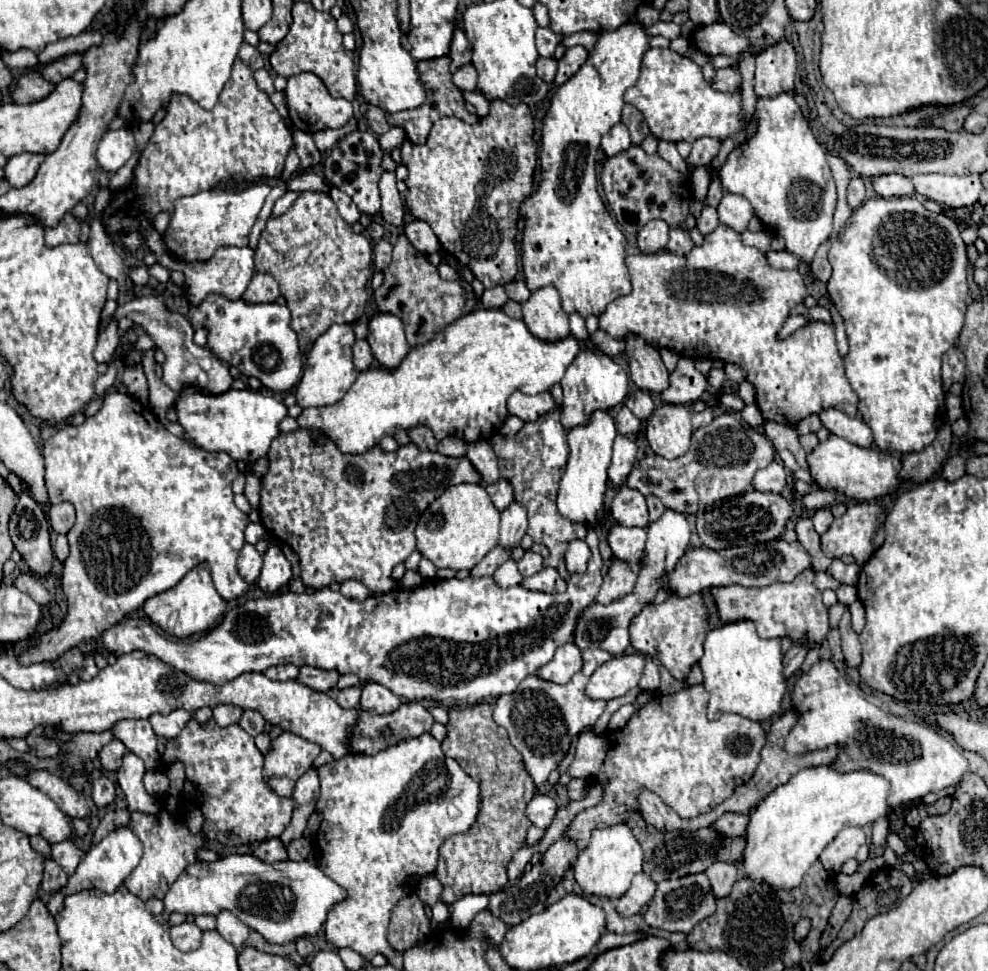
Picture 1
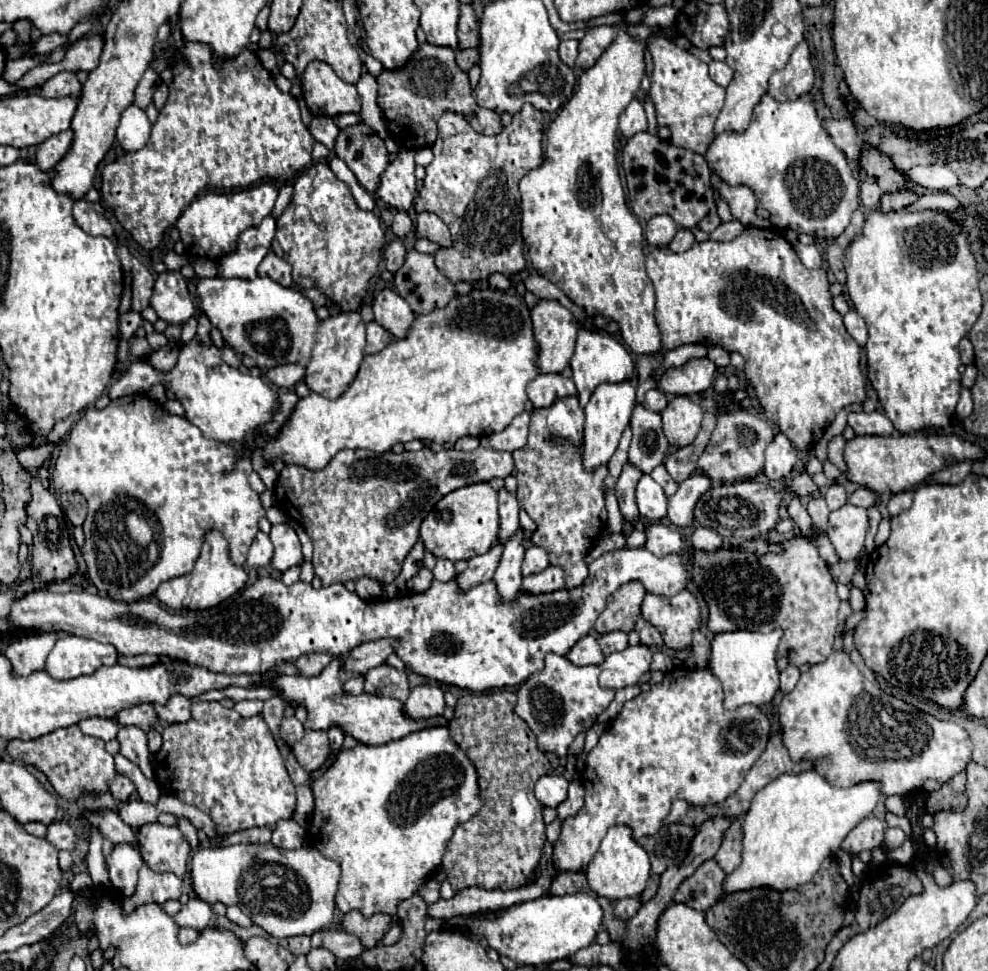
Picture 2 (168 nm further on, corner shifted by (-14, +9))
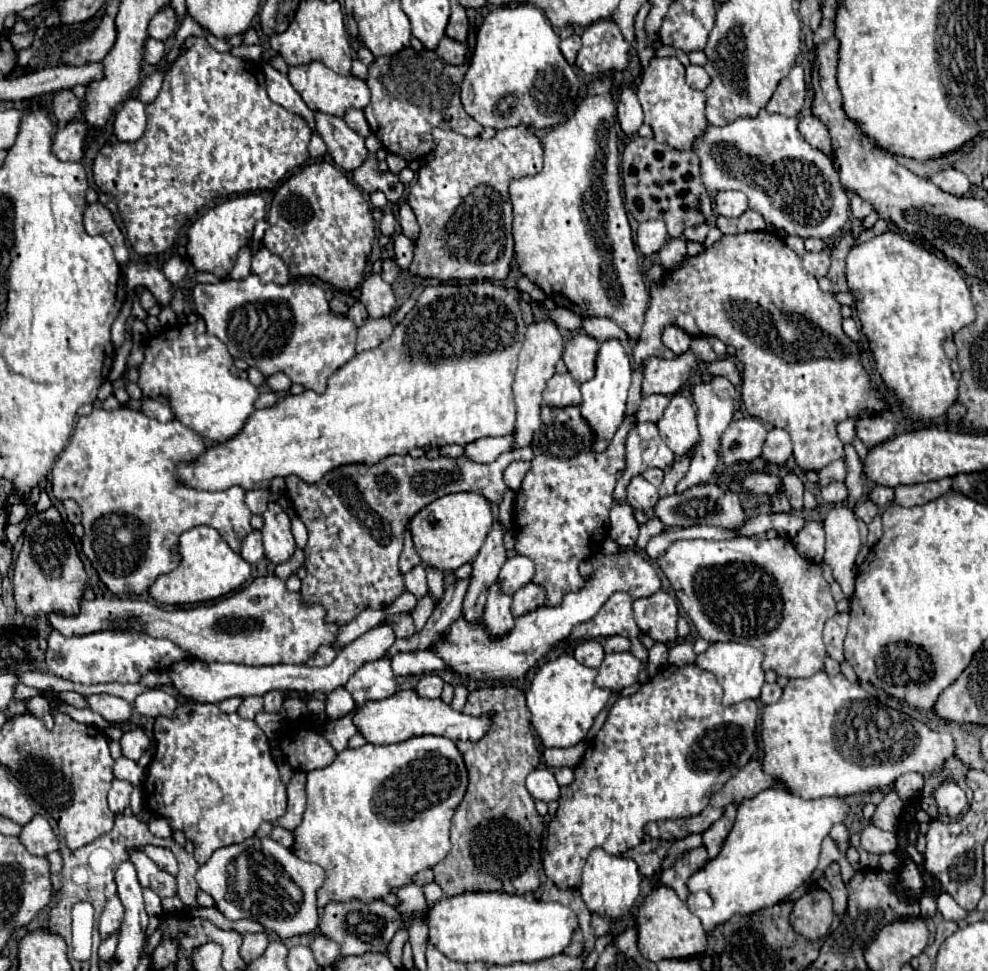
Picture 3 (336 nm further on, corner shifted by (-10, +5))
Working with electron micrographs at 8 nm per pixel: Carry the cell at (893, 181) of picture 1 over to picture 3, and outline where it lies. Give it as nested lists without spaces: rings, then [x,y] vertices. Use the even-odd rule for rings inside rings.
[[[943,169],[943,171],[935,173],[935,175],[931,175],[929,181],[935,183],[941,191],[957,195],[957,197],[969,193],[969,189],[971,189],[971,183],[967,181],[967,177],[963,173],[959,173],[959,171],[955,171],[955,169]]]

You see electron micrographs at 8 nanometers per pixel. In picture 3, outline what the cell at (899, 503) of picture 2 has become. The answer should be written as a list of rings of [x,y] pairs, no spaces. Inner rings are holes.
[[[939,479],[939,481],[929,481],[929,483],[919,483],[919,485],[899,485],[895,487],[895,503],[901,507],[915,507],[915,505],[925,505],[927,501],[933,501],[947,491],[951,491],[953,479]]]

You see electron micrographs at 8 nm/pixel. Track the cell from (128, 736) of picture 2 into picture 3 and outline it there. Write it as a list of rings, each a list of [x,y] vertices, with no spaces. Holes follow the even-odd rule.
[[[135,729],[135,731],[129,731],[129,733],[123,733],[121,737],[121,749],[123,749],[123,755],[127,759],[133,759],[133,761],[139,761],[143,757],[143,753],[149,749],[151,741],[145,737],[145,733],[141,729]]]

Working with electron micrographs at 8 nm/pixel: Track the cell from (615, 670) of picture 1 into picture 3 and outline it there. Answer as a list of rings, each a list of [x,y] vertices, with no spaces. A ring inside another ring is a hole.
[[[629,651],[609,653],[609,655],[605,655],[605,659],[599,667],[595,685],[611,689],[611,691],[629,687],[637,681],[639,667],[641,667],[641,661]]]

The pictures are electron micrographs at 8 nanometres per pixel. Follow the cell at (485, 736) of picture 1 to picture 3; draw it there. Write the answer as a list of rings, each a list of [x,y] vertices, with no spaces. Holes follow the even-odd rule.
[[[513,685],[473,689],[463,707],[465,715],[491,715],[491,727],[479,741],[455,741],[469,771],[467,793],[453,817],[451,851],[433,867],[435,883],[447,897],[479,891],[525,895],[537,891],[541,871],[543,819],[527,793],[525,777],[541,763],[531,731],[525,695]]]

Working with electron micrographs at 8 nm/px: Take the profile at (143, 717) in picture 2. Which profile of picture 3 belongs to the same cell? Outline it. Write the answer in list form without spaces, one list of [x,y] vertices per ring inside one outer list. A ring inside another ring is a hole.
[[[91,695],[87,697],[91,711],[105,717],[109,723],[125,723],[131,719],[133,705],[115,695]]]

